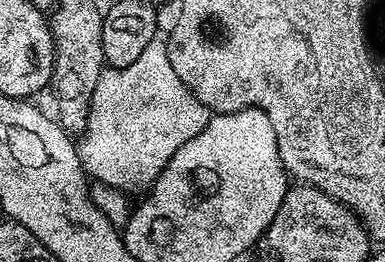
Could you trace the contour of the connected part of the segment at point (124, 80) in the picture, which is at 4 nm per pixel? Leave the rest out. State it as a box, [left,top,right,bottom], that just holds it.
[76,35,209,195]

